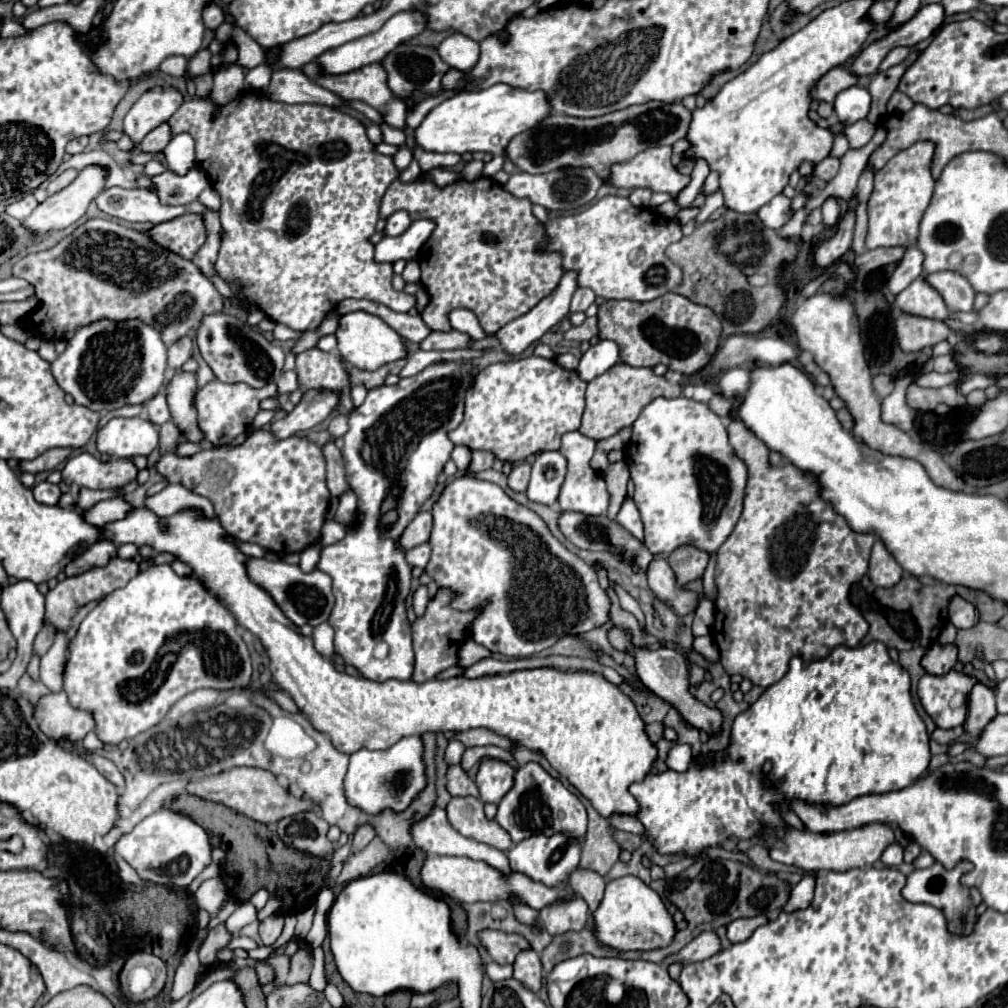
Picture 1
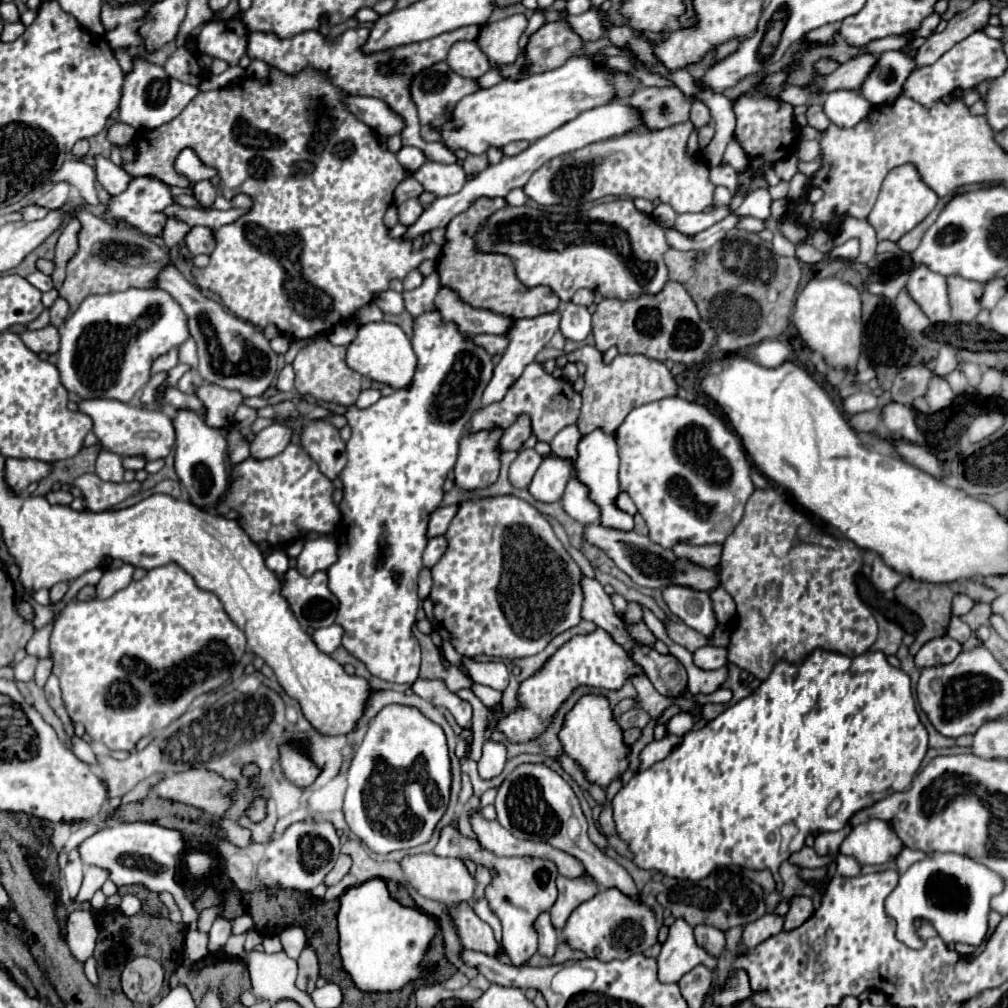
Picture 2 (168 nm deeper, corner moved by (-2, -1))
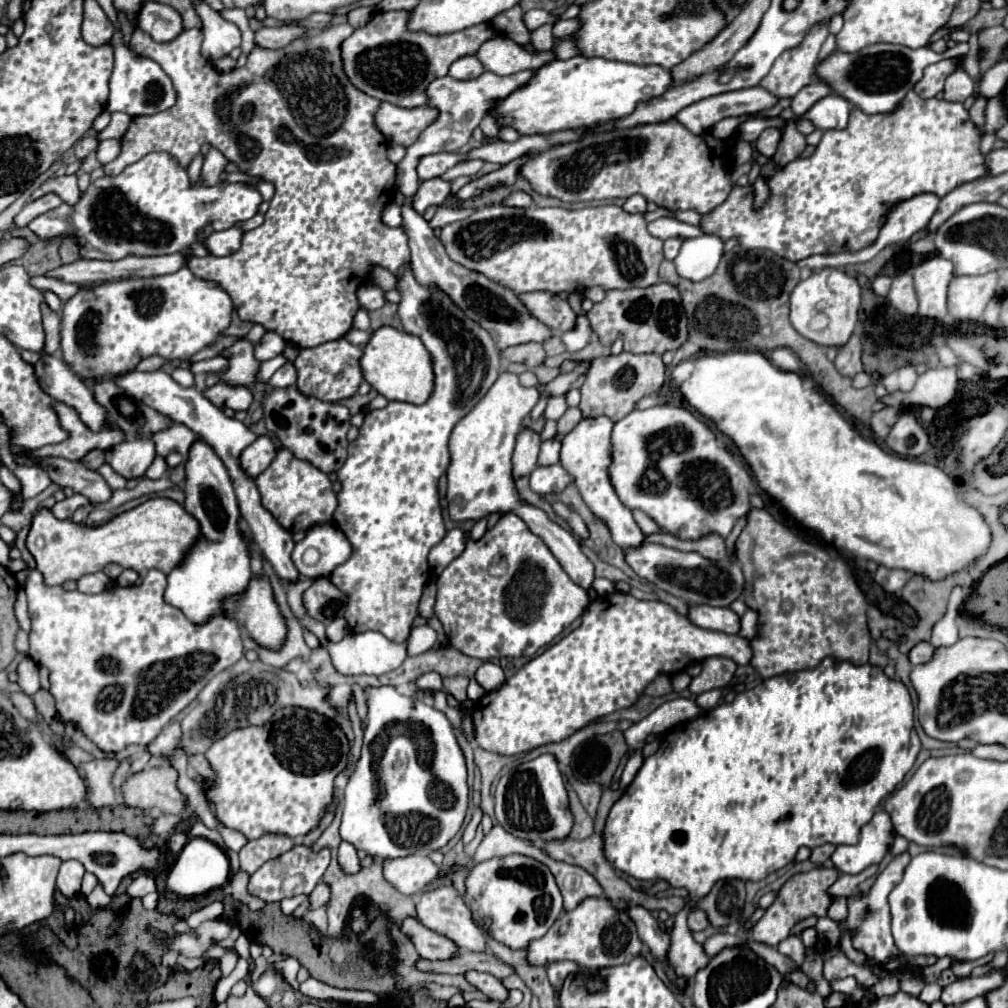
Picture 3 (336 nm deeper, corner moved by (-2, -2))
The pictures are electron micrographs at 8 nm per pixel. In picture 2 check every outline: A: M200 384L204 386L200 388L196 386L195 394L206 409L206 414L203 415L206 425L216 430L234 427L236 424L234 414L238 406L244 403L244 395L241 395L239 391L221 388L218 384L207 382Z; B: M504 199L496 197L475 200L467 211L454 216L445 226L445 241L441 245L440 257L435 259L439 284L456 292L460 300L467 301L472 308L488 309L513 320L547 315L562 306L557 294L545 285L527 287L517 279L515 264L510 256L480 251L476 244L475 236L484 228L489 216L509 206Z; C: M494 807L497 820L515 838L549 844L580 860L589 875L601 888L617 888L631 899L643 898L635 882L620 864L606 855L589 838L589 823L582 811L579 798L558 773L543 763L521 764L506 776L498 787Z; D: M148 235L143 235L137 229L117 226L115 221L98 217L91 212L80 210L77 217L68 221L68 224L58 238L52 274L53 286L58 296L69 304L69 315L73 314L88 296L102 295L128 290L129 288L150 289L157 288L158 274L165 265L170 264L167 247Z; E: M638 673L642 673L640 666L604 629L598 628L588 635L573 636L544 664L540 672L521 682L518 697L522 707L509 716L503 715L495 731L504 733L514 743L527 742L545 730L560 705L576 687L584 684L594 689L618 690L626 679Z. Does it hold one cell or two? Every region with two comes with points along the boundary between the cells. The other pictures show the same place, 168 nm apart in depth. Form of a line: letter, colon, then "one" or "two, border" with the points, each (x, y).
A: one
B: one
C: one
D: two, border (77, 217), (80, 226), (76, 235), (77, 247), (65, 263), (64, 279), (58, 289)
E: one

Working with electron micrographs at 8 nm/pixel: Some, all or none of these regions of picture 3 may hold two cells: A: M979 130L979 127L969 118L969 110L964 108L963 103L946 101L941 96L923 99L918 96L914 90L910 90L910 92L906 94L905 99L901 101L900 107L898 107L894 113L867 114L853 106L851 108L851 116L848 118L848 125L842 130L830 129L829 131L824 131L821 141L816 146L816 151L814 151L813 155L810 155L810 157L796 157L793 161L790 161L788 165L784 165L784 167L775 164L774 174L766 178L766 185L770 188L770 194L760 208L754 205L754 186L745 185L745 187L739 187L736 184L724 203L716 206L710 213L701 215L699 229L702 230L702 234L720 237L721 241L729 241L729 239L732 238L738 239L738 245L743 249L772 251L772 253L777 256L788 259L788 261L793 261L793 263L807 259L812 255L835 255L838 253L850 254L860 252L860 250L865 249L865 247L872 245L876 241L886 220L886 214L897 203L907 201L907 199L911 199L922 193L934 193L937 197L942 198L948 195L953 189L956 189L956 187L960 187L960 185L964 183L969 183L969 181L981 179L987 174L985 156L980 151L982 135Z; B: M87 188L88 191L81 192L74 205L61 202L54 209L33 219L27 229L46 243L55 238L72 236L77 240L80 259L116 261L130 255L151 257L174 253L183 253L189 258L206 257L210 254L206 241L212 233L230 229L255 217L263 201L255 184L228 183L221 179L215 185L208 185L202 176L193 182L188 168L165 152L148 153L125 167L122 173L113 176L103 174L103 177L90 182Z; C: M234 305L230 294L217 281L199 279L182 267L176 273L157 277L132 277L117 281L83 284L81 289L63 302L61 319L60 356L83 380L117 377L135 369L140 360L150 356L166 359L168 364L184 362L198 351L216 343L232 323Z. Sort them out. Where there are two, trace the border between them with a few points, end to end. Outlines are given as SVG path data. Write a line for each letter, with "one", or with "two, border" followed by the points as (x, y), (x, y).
A: one
B: one
C: one

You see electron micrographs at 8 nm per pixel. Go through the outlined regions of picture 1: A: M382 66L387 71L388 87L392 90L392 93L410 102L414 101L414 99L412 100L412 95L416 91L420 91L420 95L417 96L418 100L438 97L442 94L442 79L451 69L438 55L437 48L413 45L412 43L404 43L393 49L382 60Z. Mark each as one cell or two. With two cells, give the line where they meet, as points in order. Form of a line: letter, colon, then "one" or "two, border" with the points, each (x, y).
A: one

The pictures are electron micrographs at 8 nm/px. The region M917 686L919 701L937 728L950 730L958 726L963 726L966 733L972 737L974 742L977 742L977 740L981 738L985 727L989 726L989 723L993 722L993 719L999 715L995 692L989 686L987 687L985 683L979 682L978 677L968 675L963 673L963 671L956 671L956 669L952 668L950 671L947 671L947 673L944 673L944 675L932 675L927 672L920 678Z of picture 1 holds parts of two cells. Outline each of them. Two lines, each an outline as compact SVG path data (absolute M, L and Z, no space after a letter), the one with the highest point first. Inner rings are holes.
M953 668L944 675L927 672L918 682L917 695L937 728L950 730L966 722L970 692L978 683L978 677Z
M979 682L970 692L969 715L963 728L974 742L981 738L985 727L999 715L996 703L995 692L983 682Z

